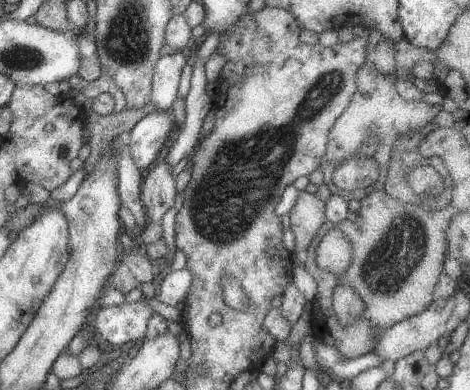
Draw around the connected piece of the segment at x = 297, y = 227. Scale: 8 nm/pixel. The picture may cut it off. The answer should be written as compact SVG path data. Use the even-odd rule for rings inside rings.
M299 191L298 198L289 212L289 219L289 229L295 237L293 253L305 252L311 240L317 235L319 226L326 222L324 202L315 194Z

